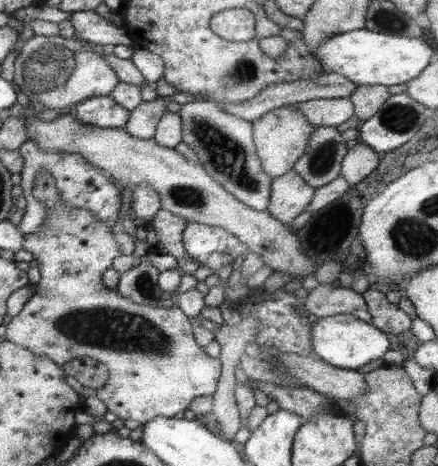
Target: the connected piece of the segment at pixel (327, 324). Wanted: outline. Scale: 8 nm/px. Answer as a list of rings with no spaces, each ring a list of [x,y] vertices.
[[[336,314],[313,318],[310,346],[313,353],[324,363],[337,368],[365,370],[381,362],[381,357],[390,348],[391,338],[386,338],[376,327],[359,321],[353,315]]]

